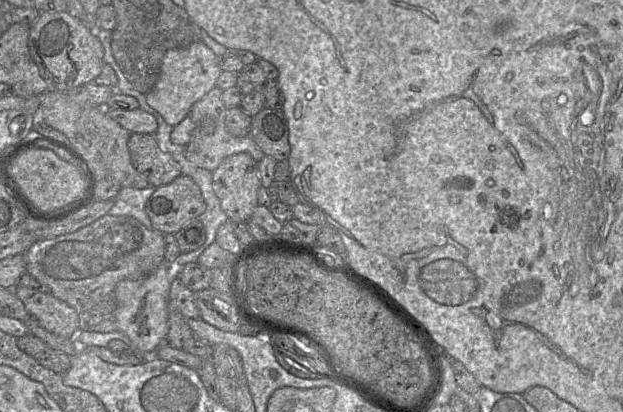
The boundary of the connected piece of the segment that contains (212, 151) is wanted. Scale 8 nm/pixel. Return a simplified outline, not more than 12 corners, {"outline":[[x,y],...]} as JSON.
{"outline":[[214,87],[192,105],[186,158],[211,172],[226,157],[265,156],[251,136],[225,126],[226,106]]}

